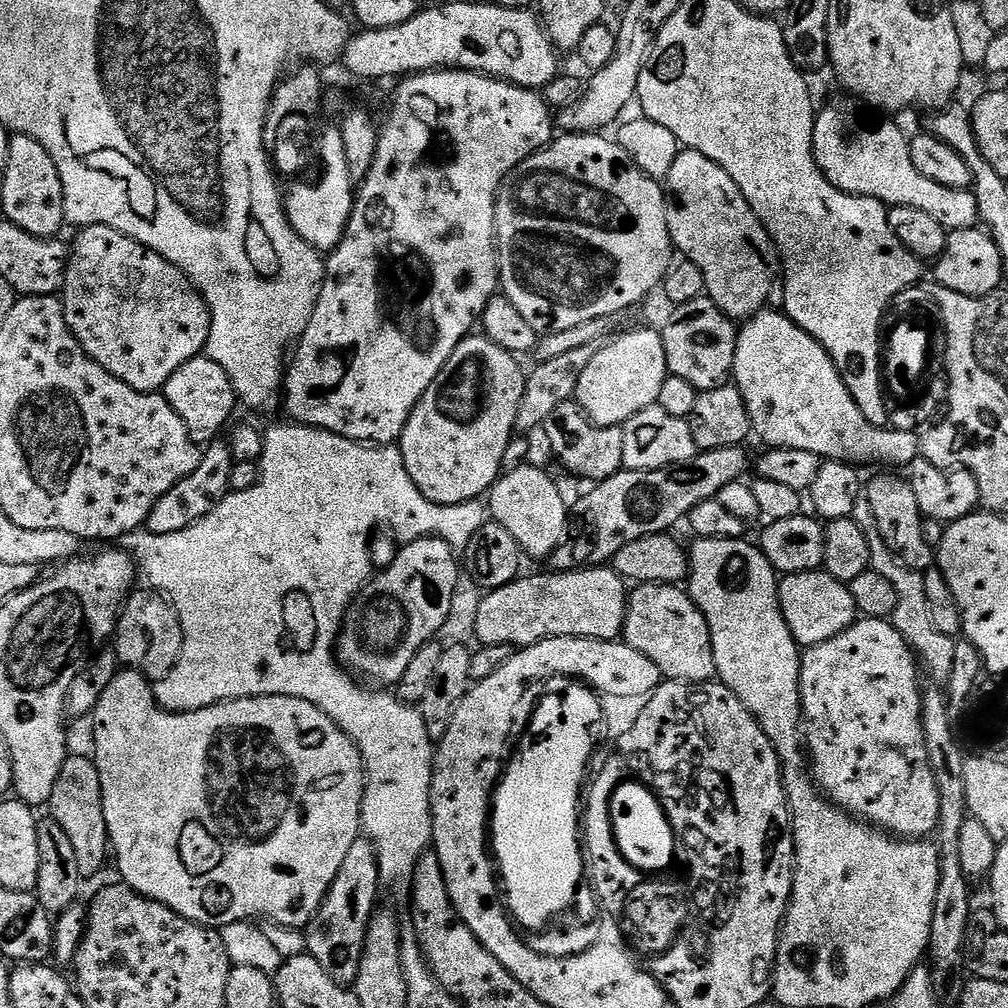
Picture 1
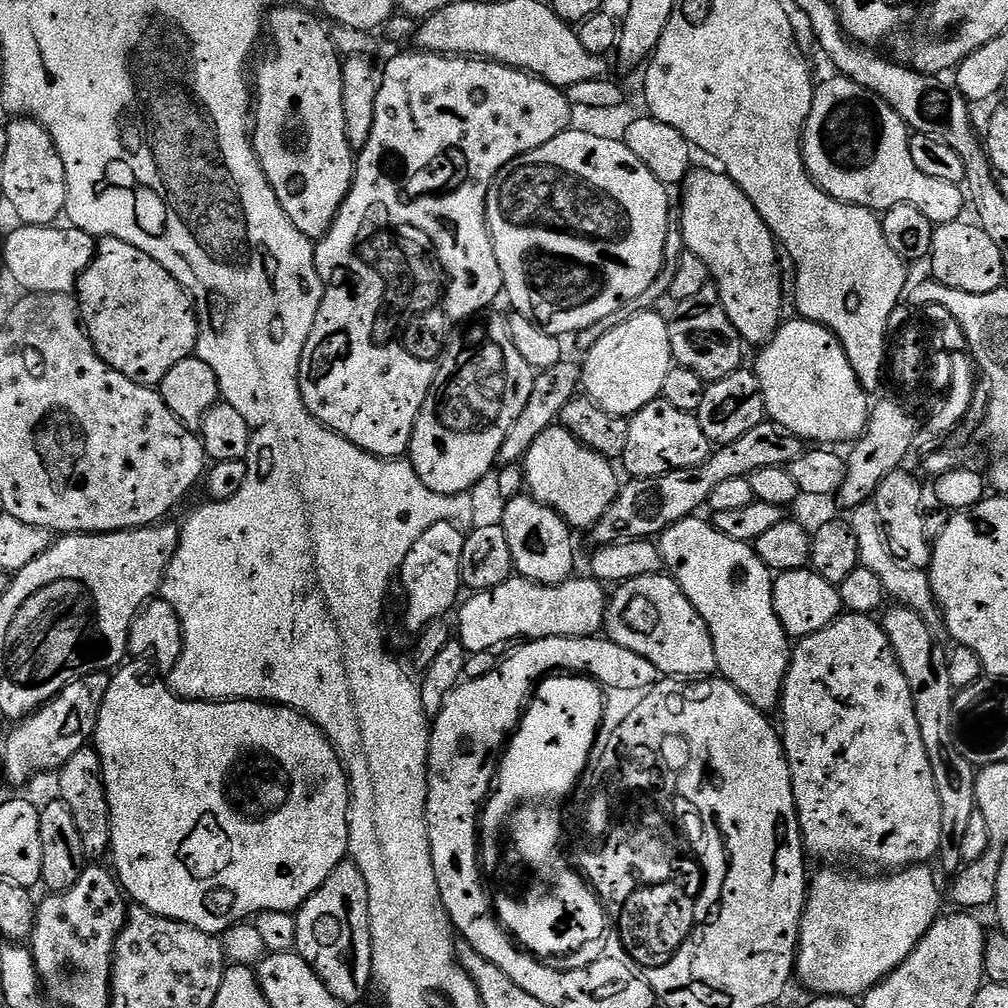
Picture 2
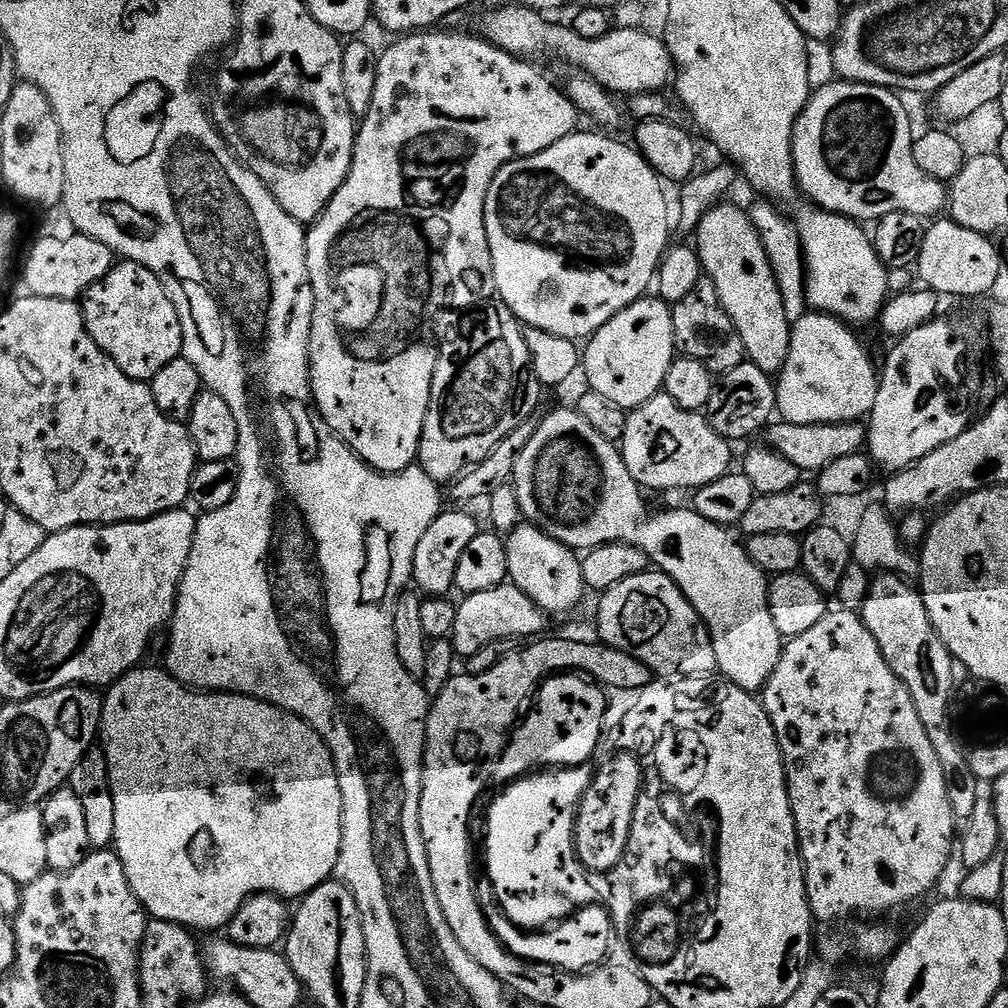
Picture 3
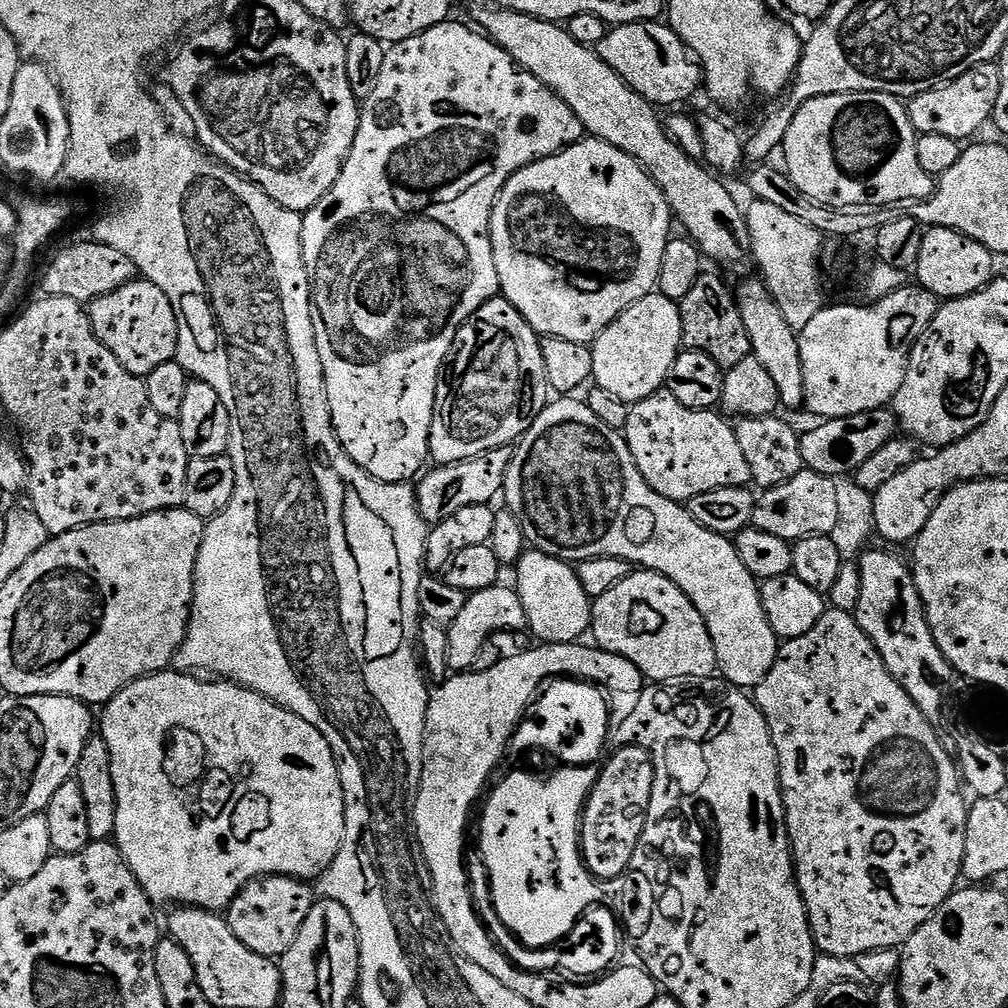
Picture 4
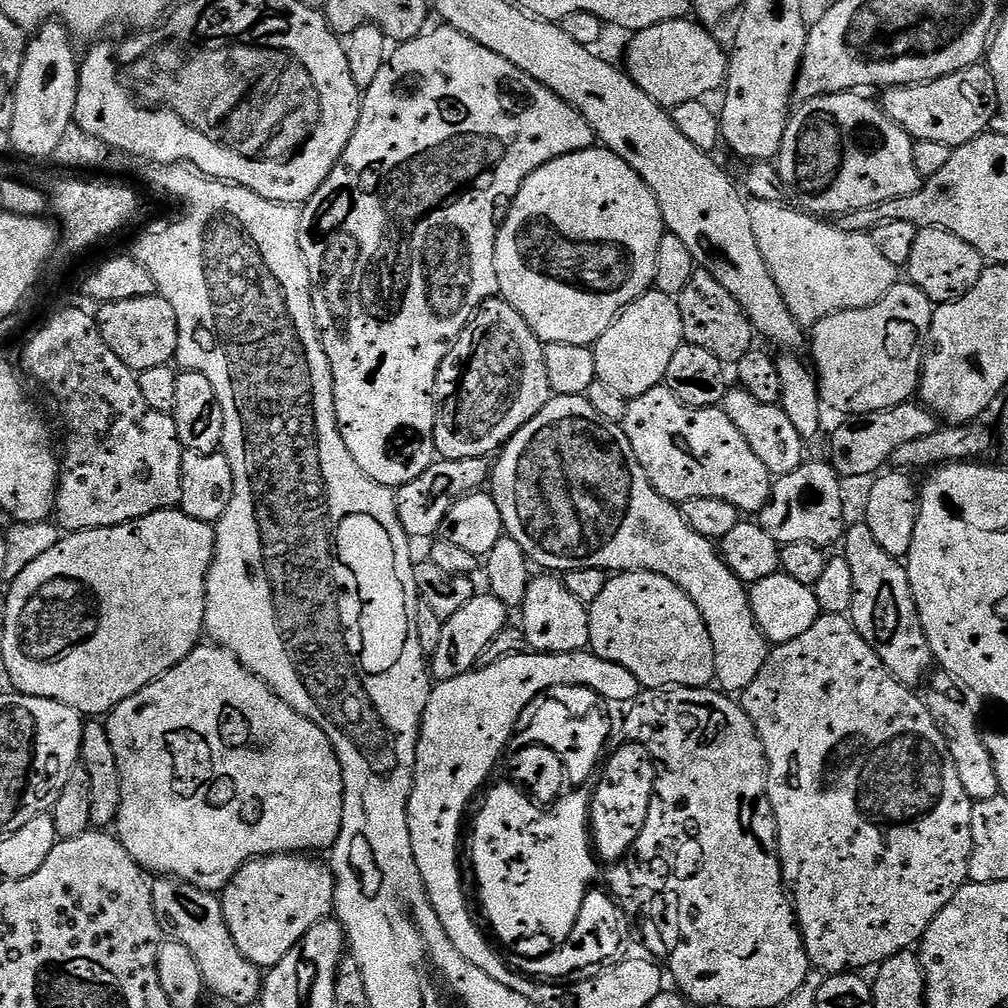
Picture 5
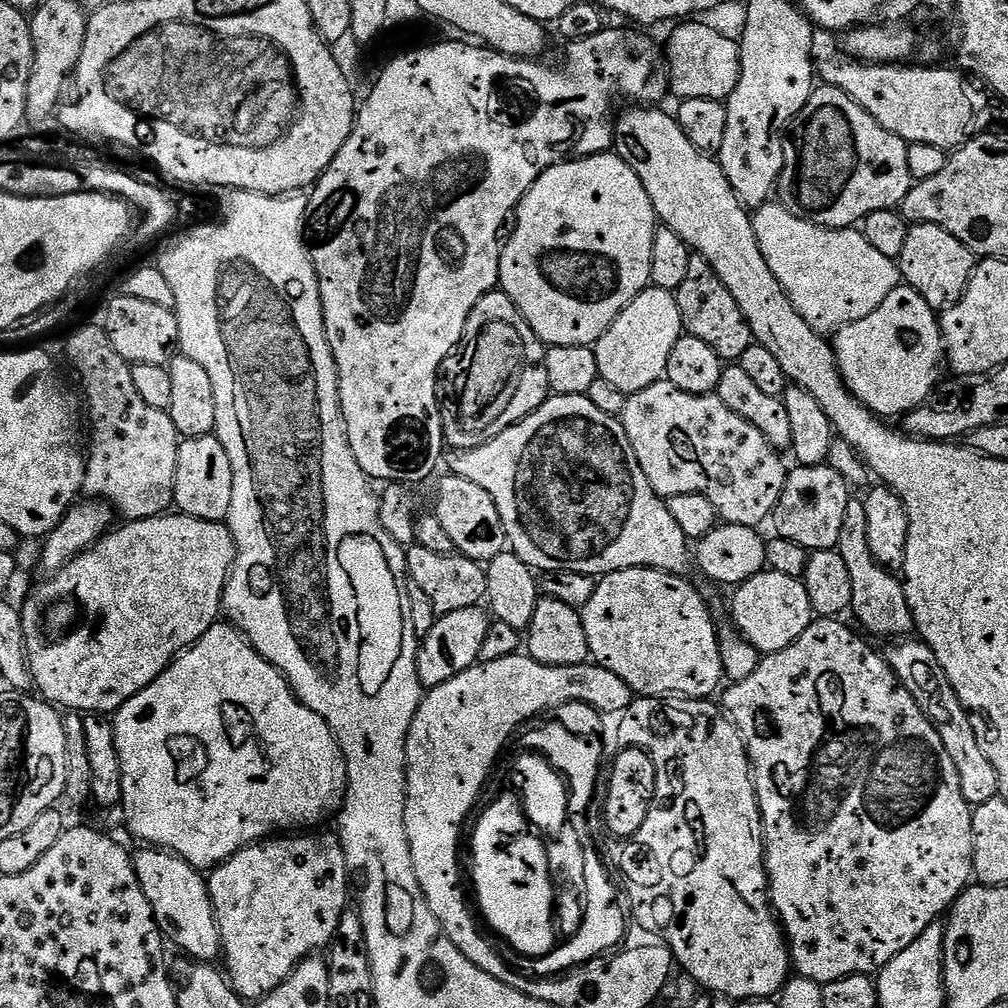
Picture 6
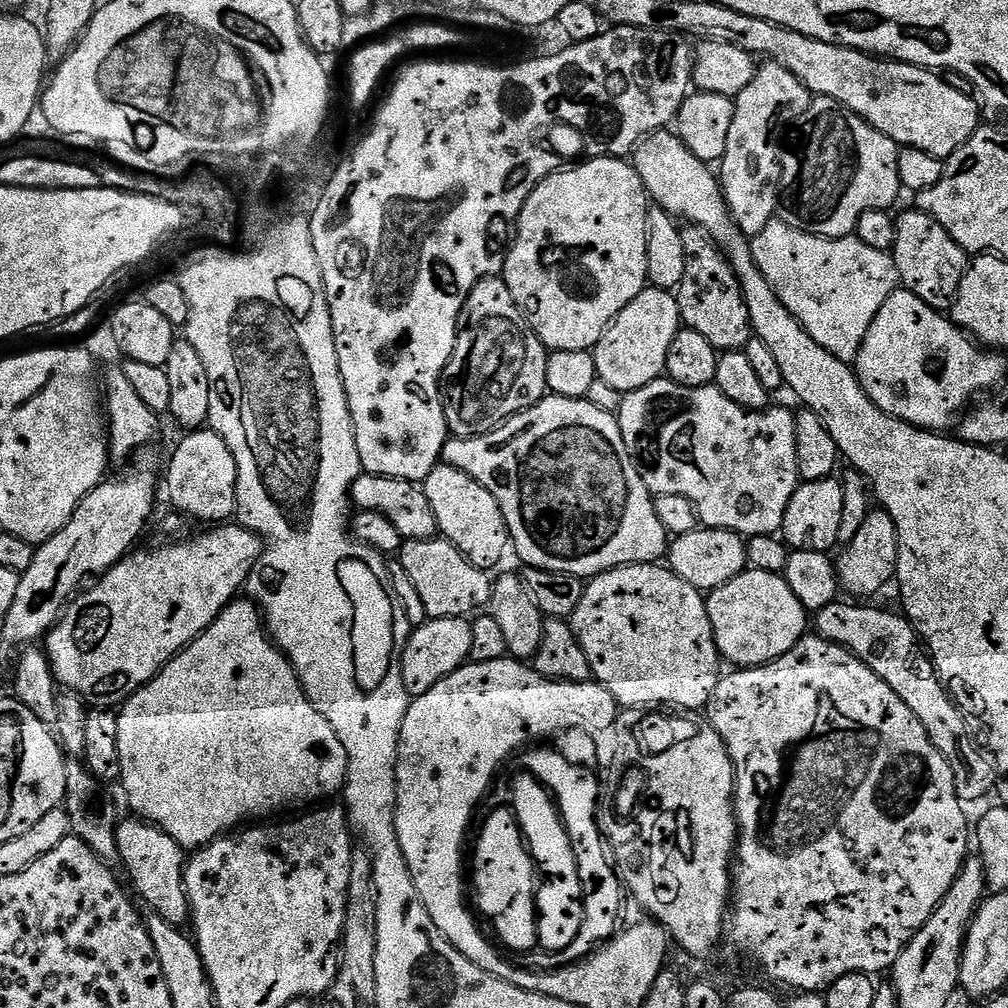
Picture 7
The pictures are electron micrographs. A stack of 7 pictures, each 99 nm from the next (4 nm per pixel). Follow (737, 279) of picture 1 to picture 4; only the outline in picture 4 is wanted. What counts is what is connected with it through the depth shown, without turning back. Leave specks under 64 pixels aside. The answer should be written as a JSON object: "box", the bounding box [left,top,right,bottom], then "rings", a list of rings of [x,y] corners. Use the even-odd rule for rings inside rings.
{"box":[738,279,805,408],"rings":[[[763,279],[748,280],[738,288],[738,303],[742,322],[746,322],[746,334],[750,334],[752,343],[752,355],[762,362],[764,369],[770,373],[770,379],[774,386],[778,386],[778,398],[781,405],[788,408],[805,407],[804,383],[802,382],[802,358],[800,357],[800,337],[797,329],[782,318],[782,310],[774,302],[774,298],[768,293],[768,288]]]}

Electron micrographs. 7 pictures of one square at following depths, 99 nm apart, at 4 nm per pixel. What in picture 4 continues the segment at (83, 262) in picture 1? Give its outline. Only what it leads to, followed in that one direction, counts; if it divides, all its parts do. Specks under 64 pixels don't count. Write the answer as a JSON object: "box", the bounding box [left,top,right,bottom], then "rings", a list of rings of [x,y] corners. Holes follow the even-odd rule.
{"box":[87,278,178,377],"rings":[[[137,278],[128,284],[123,284],[118,290],[114,290],[105,296],[98,296],[87,305],[88,317],[94,326],[94,334],[130,370],[130,374],[146,377],[150,370],[162,366],[162,362],[170,362],[176,359],[176,347],[178,346],[178,322],[176,311],[154,286],[154,282]]]}

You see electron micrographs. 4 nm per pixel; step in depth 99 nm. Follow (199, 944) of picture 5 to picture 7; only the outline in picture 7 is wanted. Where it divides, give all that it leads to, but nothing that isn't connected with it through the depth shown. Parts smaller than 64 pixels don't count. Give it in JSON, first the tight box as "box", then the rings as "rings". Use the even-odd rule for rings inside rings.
{"box":[116,818,190,926],"rings":[[[131,818],[121,819],[116,825],[116,845],[122,868],[128,871],[132,879],[131,887],[136,887],[135,895],[145,900],[152,907],[151,911],[160,916],[167,924],[184,926],[189,923],[190,909],[188,895],[184,889],[184,869],[186,852],[170,834],[150,824],[146,820]]]}

